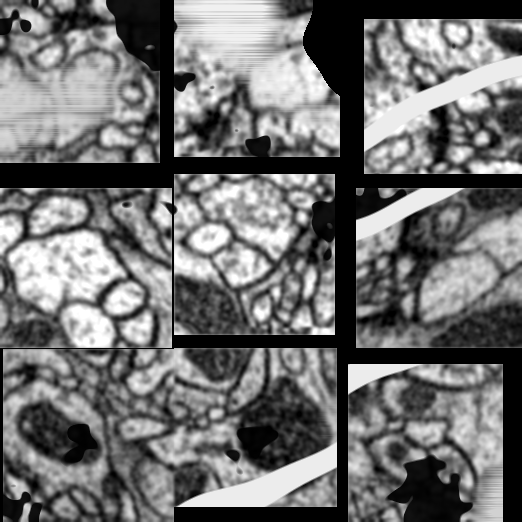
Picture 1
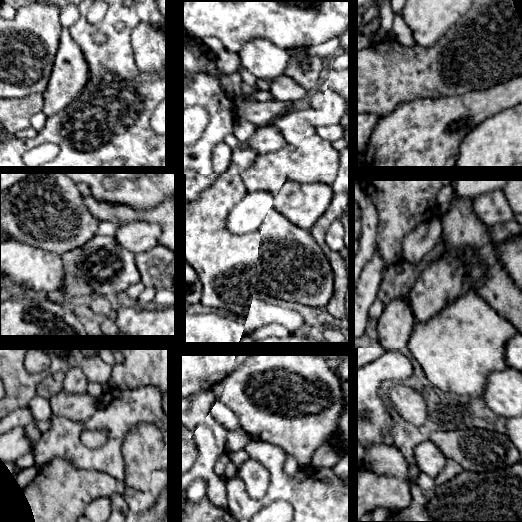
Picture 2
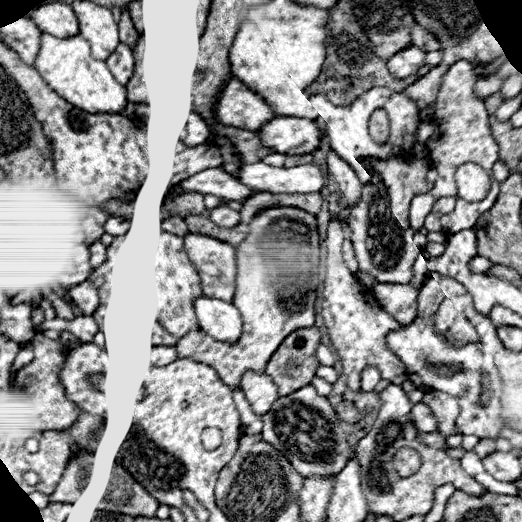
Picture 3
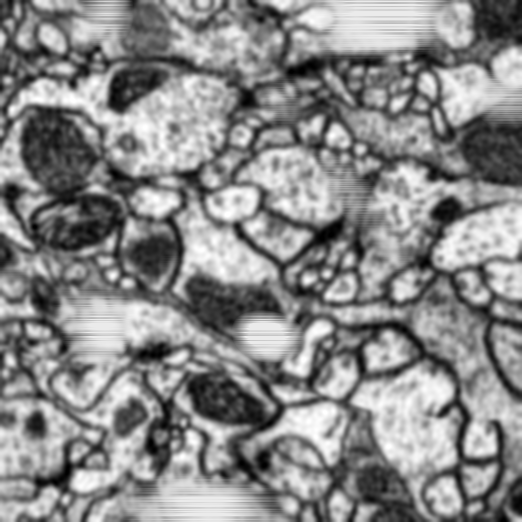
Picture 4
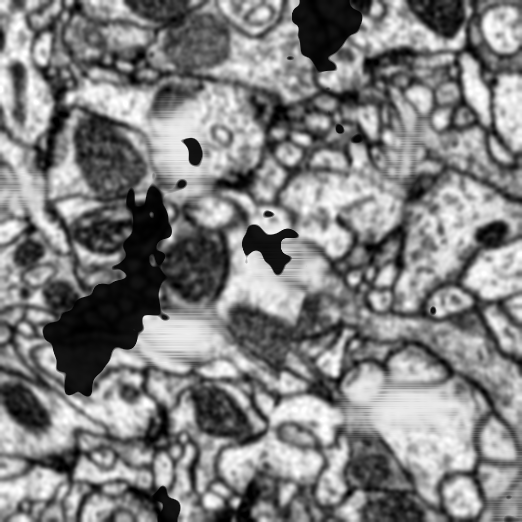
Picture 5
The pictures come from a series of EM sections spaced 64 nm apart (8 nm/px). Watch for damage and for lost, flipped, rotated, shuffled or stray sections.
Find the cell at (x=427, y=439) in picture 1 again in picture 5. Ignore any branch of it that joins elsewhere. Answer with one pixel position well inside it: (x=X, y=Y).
(x=211, y=212)

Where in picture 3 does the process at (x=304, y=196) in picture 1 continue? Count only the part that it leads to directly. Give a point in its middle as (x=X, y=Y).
(x=98, y=250)

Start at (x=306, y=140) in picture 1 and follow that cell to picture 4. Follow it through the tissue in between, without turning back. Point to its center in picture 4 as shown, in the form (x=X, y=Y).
(x=469, y=284)

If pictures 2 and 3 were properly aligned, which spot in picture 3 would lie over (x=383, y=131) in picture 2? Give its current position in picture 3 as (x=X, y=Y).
(x=95, y=190)

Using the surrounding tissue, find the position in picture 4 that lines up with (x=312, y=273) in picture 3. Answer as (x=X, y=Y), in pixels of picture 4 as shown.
(x=209, y=315)

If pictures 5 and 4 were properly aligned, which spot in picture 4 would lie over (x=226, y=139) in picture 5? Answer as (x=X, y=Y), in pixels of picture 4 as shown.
(x=177, y=129)

